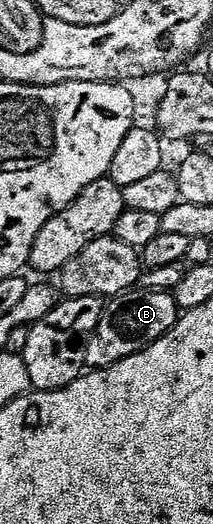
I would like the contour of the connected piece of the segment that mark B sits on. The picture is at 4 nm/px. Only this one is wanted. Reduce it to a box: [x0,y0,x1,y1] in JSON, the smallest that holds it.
[85,288,179,370]

